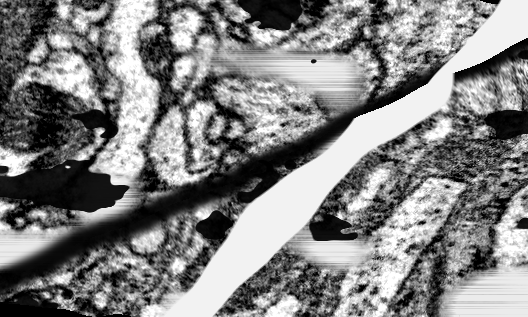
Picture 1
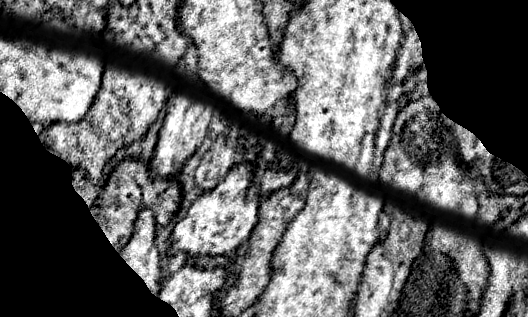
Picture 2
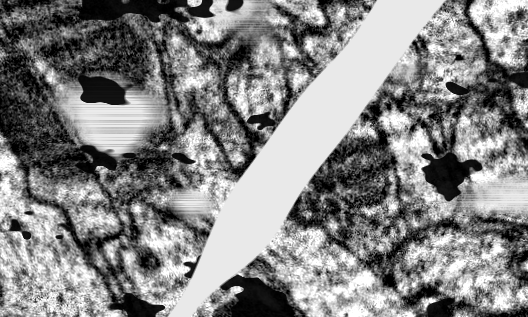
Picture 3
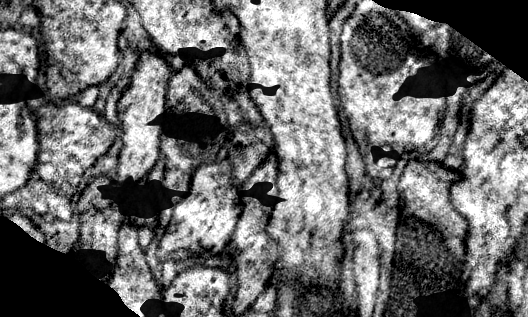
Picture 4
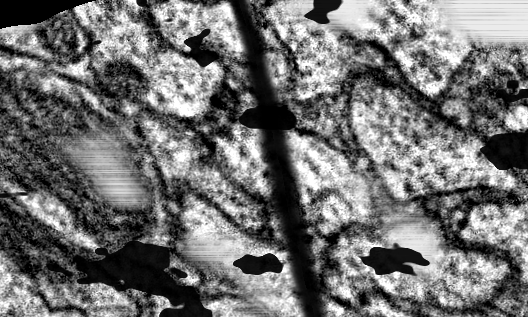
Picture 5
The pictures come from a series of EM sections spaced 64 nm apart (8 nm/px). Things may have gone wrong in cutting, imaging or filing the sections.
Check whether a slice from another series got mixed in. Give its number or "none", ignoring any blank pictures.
1

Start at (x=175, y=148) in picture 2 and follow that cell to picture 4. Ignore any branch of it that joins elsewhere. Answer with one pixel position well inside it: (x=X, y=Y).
(x=141, y=108)

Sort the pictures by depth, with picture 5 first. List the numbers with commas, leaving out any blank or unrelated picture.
5, 3, 4, 2

